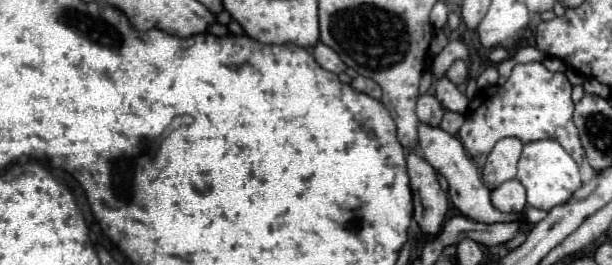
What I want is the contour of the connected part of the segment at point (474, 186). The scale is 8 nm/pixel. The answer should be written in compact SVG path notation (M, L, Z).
M419 125L419 153L423 155L425 161L429 161L437 173L441 173L447 183L449 183L449 197L453 201L453 205L459 209L461 215L479 221L479 223L509 223L509 221L519 221L523 215L527 219L525 229L531 229L533 225L537 225L543 217L545 211L543 209L535 209L535 207L527 207L523 213L501 213L499 209L495 209L491 205L491 195L489 189L483 185L481 177L479 177L479 169L475 167L475 163L471 161L471 157L467 155L467 151L463 149L461 141L449 133L445 133L439 127L429 127L429 125Z

